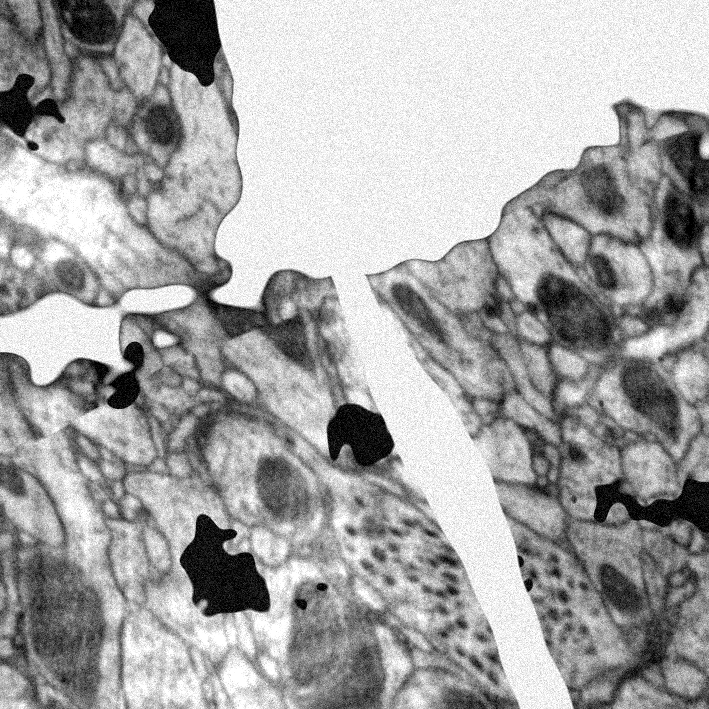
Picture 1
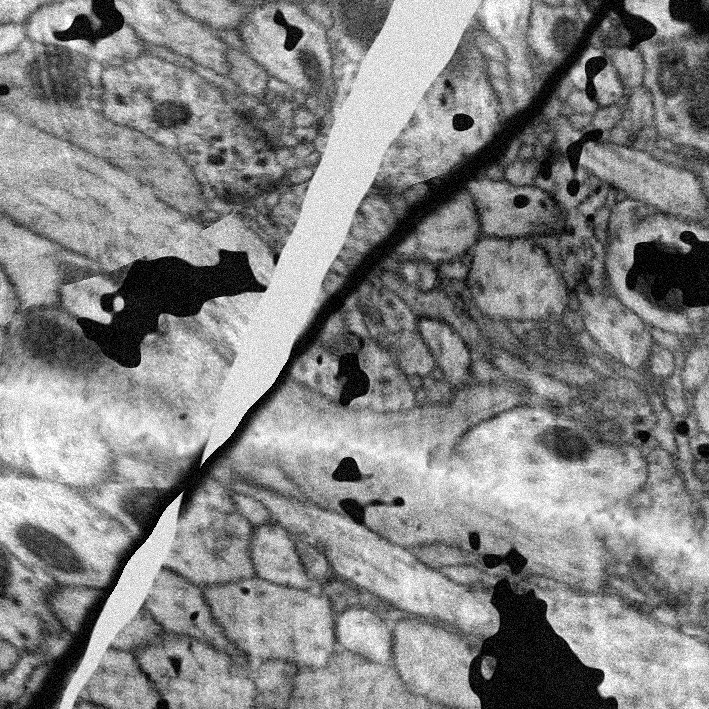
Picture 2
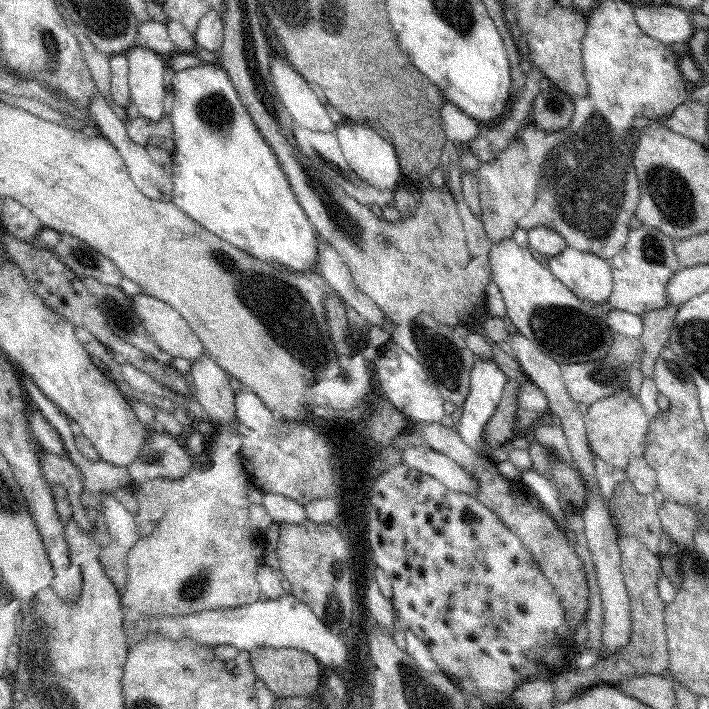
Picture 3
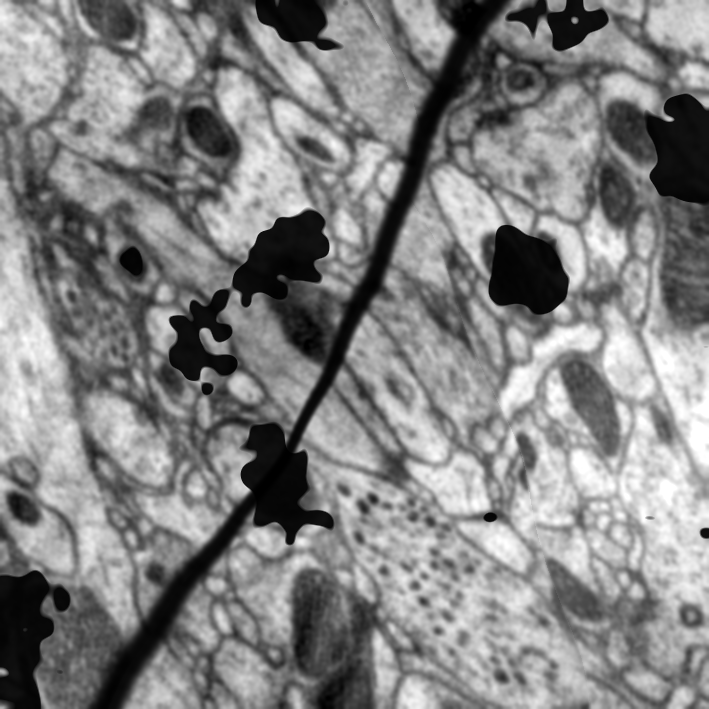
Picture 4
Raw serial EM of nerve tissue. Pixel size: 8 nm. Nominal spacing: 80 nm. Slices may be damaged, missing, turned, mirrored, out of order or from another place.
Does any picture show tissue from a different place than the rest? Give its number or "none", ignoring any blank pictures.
2

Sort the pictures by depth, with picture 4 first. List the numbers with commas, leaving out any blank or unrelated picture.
4, 1, 3

